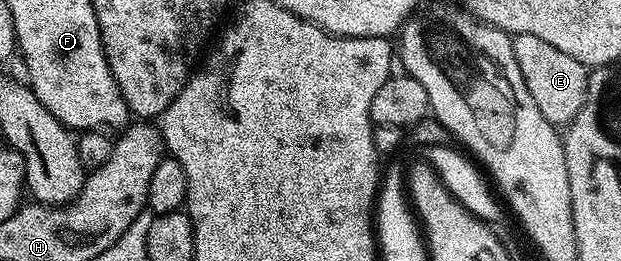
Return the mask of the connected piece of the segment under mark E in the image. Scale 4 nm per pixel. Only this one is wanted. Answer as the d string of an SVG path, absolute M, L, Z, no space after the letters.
M531 35L513 36L516 65L520 65L520 73L524 77L524 85L528 85L528 93L532 93L532 101L536 101L536 109L544 113L548 122L555 125L569 125L576 117L580 105L586 100L586 76L588 68L576 57L568 57L568 53L560 53L556 45L548 45L548 41L540 41L540 37Z

